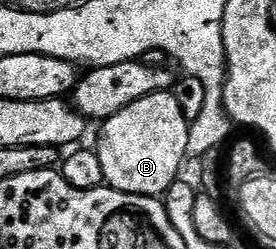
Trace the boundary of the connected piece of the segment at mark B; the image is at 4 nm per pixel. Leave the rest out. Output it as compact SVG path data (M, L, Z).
M173 92L153 93L136 103L132 107L124 107L116 115L101 122L102 134L98 137L96 152L100 159L100 167L104 167L104 182L109 188L125 193L135 193L145 197L161 198L172 187L172 183L179 180L182 164L188 161L188 135L191 122L184 119L184 111L180 111L180 103L176 103Z

